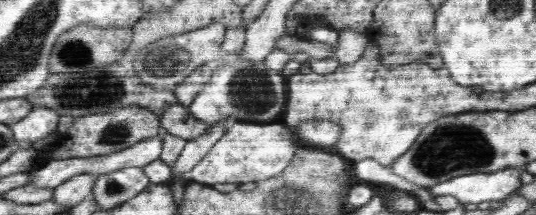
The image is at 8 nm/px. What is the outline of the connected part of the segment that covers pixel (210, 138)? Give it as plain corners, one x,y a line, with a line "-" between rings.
224,119
216,123
216,126
212,127
212,130
204,136
187,141
180,157
172,166
172,174
181,174
188,178
189,172
195,164
199,164
199,161
211,150
211,147
226,134
224,131
226,121
227,119

